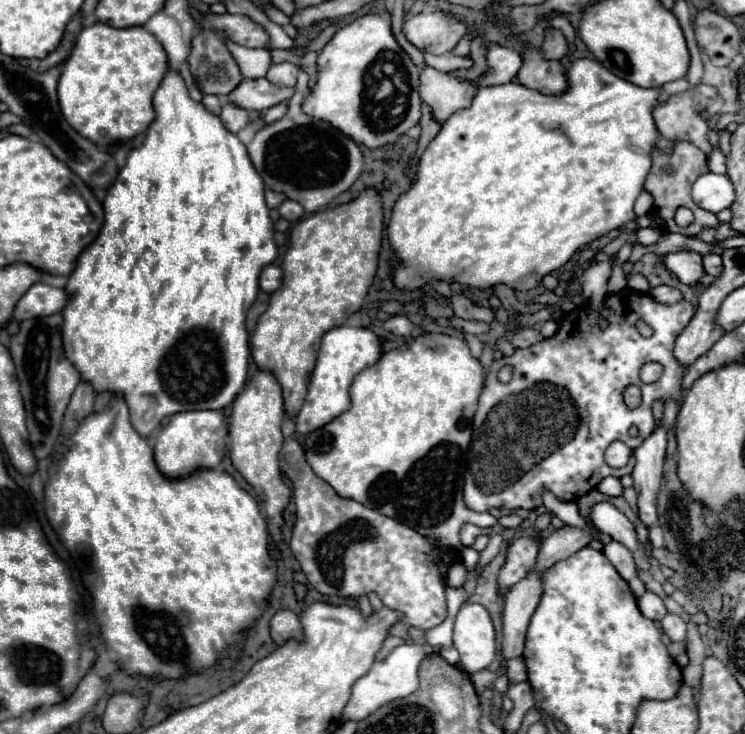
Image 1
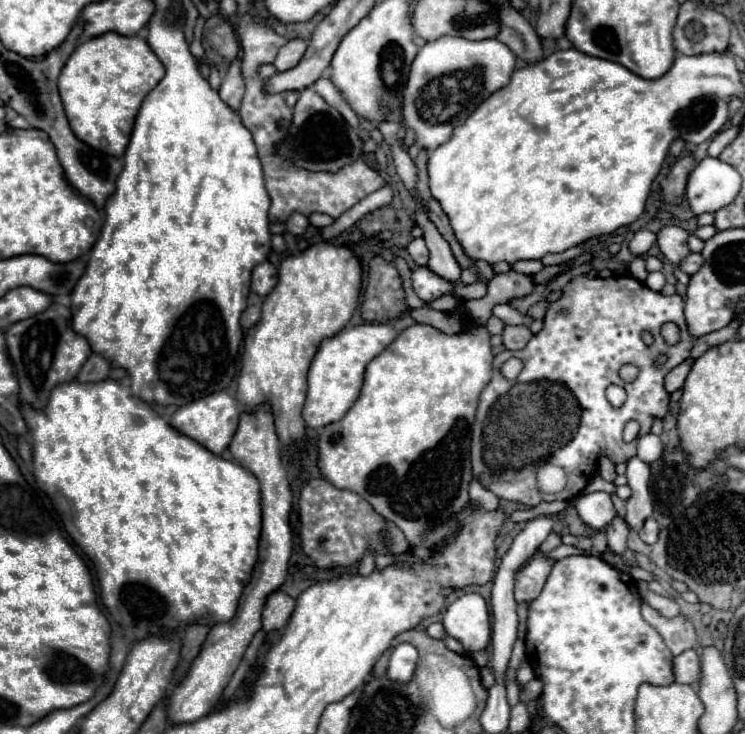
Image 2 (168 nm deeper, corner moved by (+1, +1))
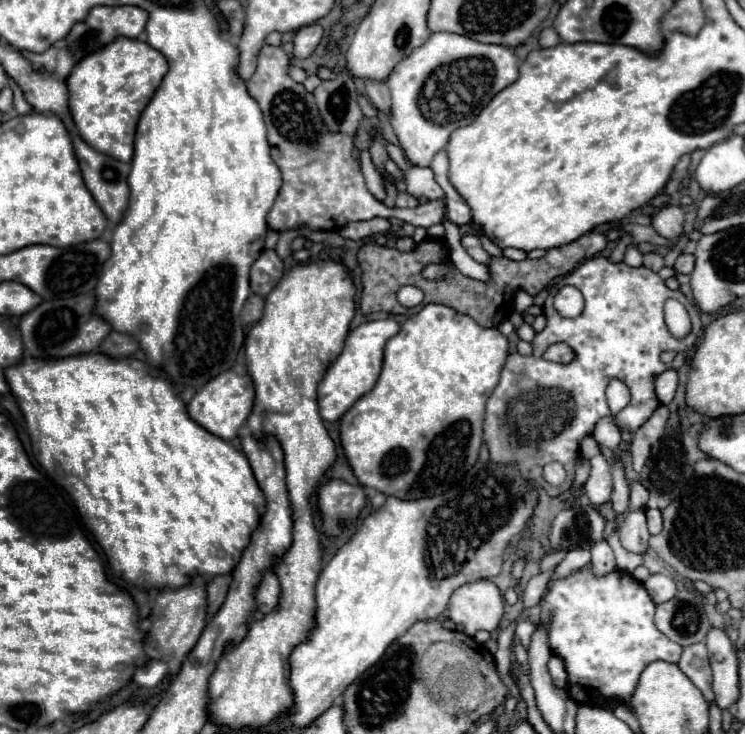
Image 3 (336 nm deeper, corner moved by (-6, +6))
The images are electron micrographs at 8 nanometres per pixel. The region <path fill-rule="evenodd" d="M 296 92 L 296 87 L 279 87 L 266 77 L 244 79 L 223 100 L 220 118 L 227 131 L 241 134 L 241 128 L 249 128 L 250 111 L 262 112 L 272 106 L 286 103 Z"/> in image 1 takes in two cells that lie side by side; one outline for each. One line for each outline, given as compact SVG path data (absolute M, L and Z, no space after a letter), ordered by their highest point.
M266 77L244 79L228 94L228 102L248 111L262 112L272 106L286 103L296 92L296 87L279 87Z
M223 100L220 118L227 131L235 134L241 134L241 128L250 126L250 111L228 100Z

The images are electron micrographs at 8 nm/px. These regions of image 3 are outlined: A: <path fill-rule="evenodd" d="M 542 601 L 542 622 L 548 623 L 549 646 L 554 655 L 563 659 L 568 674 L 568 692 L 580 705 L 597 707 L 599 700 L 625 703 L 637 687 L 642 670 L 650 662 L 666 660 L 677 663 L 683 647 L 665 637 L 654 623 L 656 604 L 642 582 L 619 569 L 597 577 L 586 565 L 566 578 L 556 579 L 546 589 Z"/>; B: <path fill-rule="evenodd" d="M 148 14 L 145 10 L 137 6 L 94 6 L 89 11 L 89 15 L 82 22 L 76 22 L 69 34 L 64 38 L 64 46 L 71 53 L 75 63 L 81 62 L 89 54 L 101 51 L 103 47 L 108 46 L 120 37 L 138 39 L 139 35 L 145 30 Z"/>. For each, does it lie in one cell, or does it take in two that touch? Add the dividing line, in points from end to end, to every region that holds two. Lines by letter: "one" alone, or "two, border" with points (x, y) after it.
A: one
B: one

